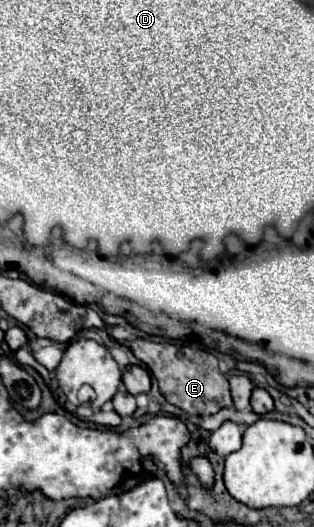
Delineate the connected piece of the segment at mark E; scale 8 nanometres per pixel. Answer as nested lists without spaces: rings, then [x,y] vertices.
[[[137,339],[125,343],[131,347],[133,355],[143,361],[159,383],[161,395],[175,407],[187,411],[189,415],[213,415],[223,407],[231,407],[231,393],[227,377],[219,371],[217,359],[209,351],[191,349],[175,343],[151,343],[147,339]]]

